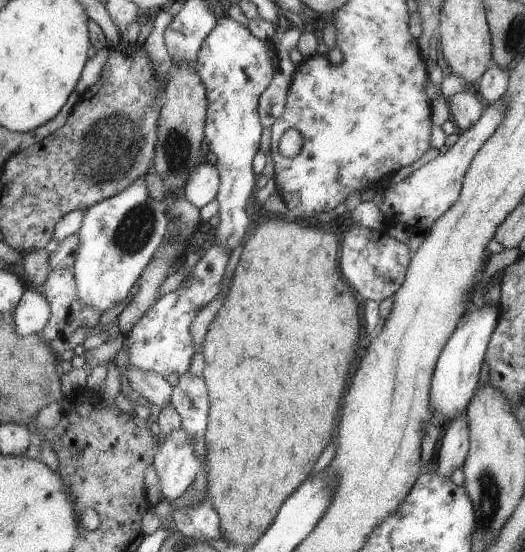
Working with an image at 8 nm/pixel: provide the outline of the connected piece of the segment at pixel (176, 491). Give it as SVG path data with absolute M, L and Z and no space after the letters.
M183 429L173 431L164 439L153 468L158 478L159 493L169 501L177 499L187 489L199 471L199 459L195 457Z

